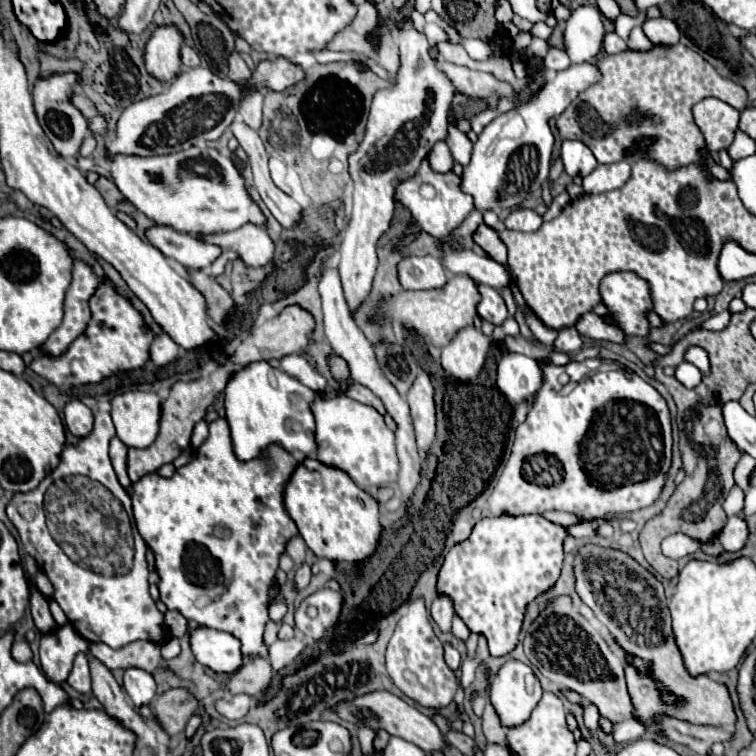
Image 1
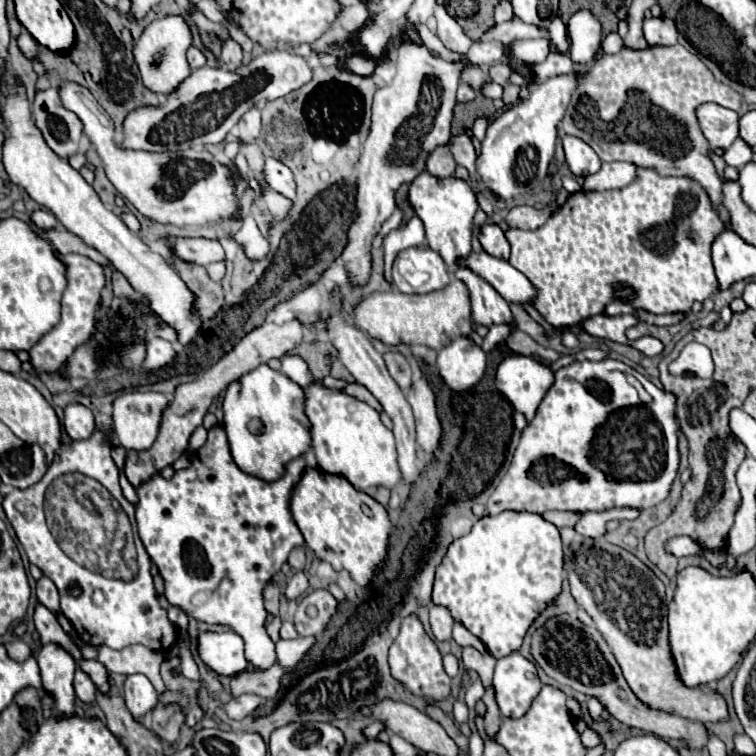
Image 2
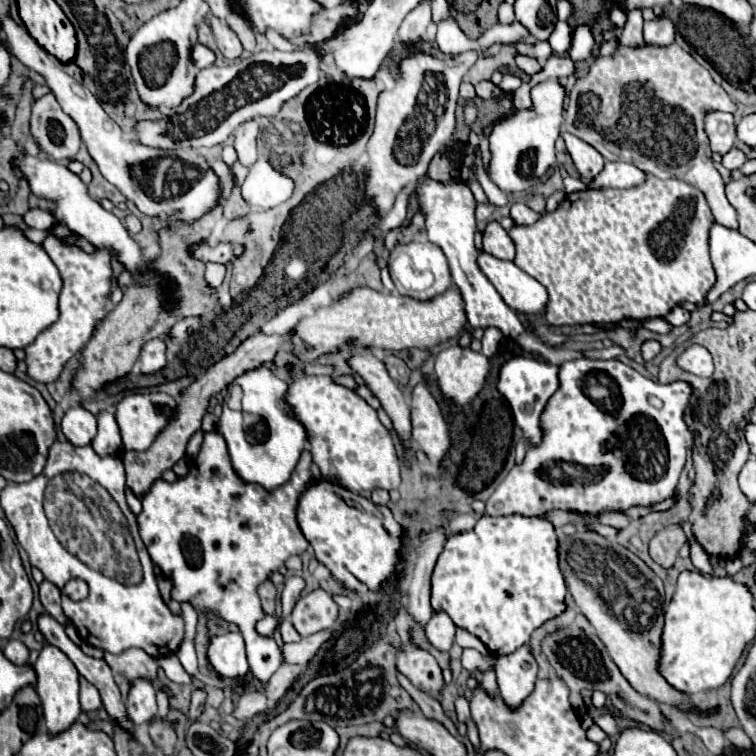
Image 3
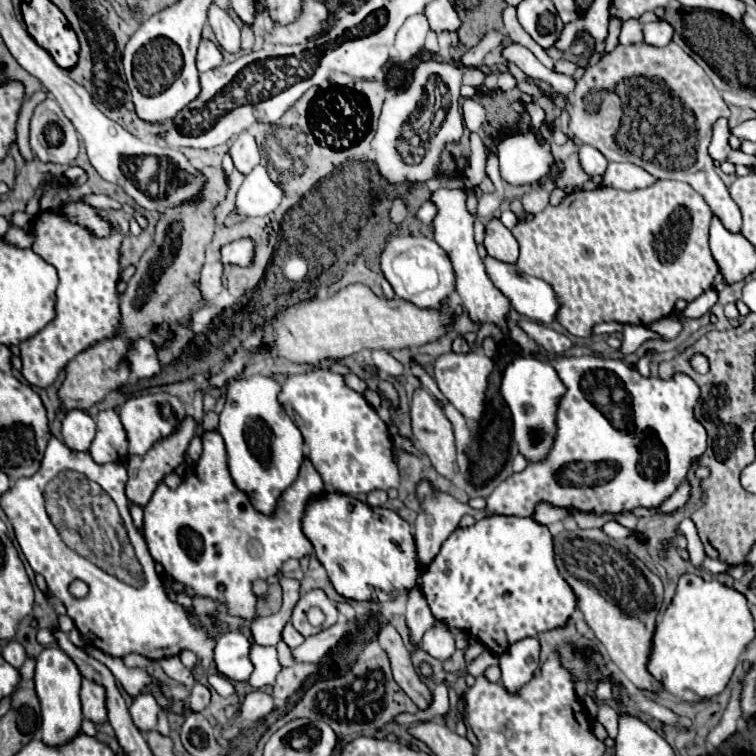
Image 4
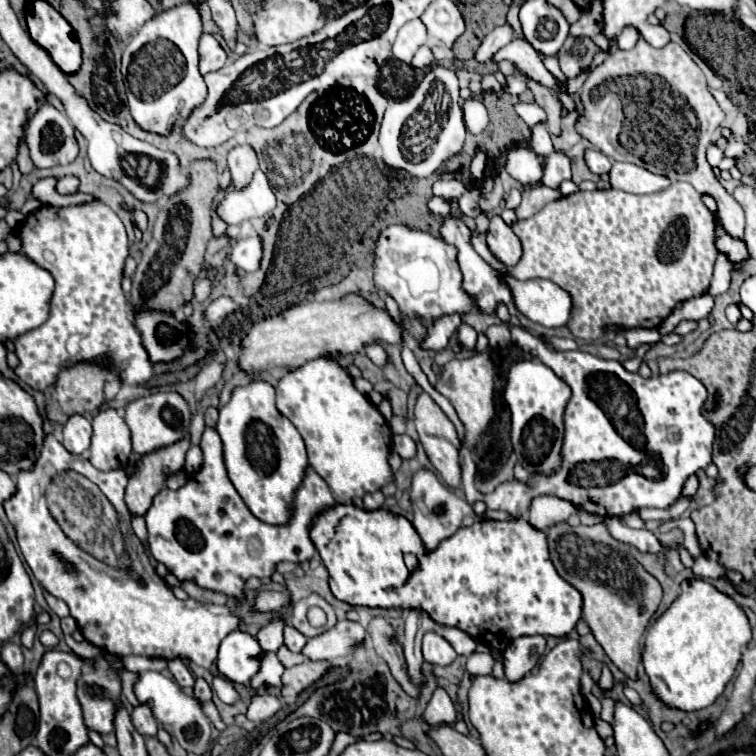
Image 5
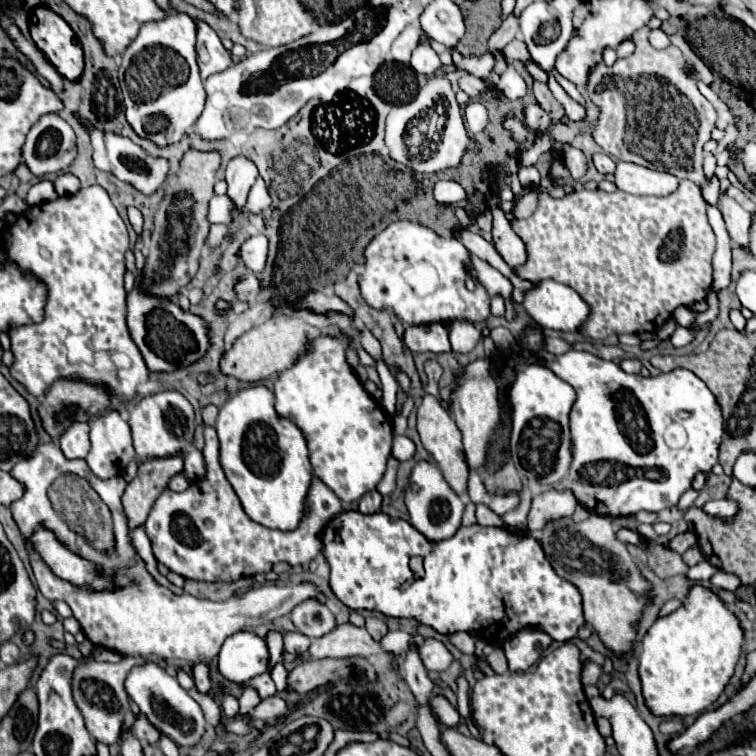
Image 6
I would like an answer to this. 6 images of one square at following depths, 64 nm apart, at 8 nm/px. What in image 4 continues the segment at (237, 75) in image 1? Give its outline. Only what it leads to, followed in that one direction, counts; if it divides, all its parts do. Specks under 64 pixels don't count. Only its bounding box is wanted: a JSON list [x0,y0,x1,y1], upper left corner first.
[208,2,240,52]

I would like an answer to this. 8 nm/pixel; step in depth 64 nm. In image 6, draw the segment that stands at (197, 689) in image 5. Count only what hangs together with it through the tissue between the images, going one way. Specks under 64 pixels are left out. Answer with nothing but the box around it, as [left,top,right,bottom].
[192,662,210,694]

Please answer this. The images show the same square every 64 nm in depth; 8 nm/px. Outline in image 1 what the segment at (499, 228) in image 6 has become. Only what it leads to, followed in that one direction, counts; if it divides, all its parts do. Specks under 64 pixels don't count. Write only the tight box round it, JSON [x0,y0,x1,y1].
[474,224,509,269]

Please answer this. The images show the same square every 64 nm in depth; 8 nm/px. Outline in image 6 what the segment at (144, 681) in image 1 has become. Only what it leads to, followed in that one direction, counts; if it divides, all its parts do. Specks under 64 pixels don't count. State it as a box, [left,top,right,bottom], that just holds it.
[134,714,160,746]

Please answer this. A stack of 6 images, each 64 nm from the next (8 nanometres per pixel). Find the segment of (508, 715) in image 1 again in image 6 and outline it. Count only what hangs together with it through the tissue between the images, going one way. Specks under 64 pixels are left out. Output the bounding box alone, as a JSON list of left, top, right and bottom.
[504,628,552,672]

